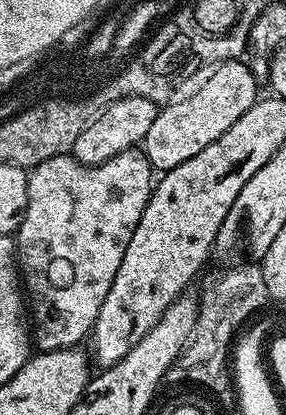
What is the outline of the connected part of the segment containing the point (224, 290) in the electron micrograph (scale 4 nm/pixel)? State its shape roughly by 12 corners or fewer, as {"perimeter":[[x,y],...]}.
{"perimeter":[[256,261],[198,295],[196,326],[169,380],[216,387],[234,336],[270,299]]}

